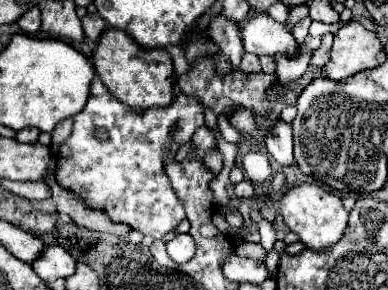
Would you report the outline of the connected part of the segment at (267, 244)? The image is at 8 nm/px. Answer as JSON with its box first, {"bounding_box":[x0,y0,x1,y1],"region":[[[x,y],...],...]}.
{"bounding_box":[259,222,277,252],"region":[[[261,222],[261,224],[259,224],[259,236],[261,236],[261,246],[263,246],[267,252],[273,250],[273,246],[275,246],[275,242],[277,242],[273,224],[269,224],[269,222]]]}

